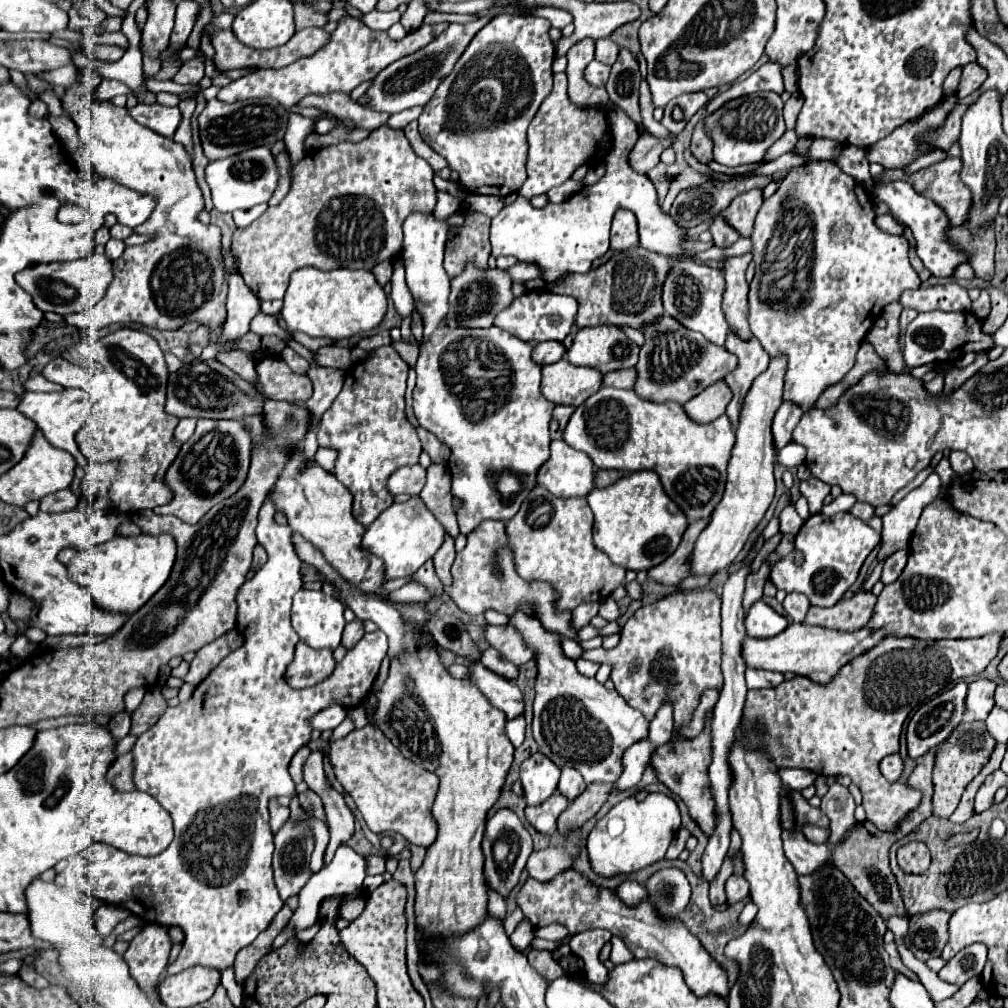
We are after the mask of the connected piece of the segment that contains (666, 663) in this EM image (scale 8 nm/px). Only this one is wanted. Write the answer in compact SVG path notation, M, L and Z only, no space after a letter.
M692 589L692 591L678 591L672 593L652 605L642 605L624 625L622 637L618 647L606 649L592 649L584 651L582 659L596 661L596 663L610 663L616 691L620 697L634 709L640 709L646 719L650 721L660 703L670 701L673 707L674 731L680 733L681 728L688 724L692 711L698 705L698 697L704 689L722 687L722 643L720 643L720 597L712 589Z

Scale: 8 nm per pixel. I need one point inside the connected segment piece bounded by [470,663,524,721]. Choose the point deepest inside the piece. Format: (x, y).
(506, 696)

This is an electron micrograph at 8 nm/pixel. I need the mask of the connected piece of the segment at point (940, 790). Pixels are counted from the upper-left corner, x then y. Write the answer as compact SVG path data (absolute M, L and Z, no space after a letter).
M984 721L960 723L952 735L938 745L936 767L934 767L934 815L950 817L960 803L960 797L966 785L980 773L980 769L988 763L992 751L996 747L996 739L988 733Z

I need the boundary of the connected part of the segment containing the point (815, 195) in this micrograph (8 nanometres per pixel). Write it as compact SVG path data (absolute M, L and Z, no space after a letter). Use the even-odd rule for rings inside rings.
M812 161L804 163L800 167L794 167L784 181L780 183L778 191L764 201L762 209L758 211L752 243L754 243L754 261L756 261L756 275L750 283L750 331L760 341L760 345L768 351L770 357L786 357L788 367L784 375L784 393L782 401L790 401L798 405L804 413L812 411L816 407L818 397L824 389L830 385L836 385L844 379L844 375L854 367L856 353L864 341L864 335L874 325L874 321L880 317L882 307L900 299L902 291L906 289L918 289L920 277L912 269L908 261L908 241L902 235L890 235L876 227L874 223L874 205L872 199L858 189L858 183L854 177L840 171L838 165L828 161ZM800 209L802 215L808 217L806 227L812 227L812 269L810 269L810 285L808 295L796 303L796 307L776 307L776 303L768 303L764 295L760 295L760 279L764 275L762 263L766 255L766 245L776 229L776 225L782 221L786 211Z

